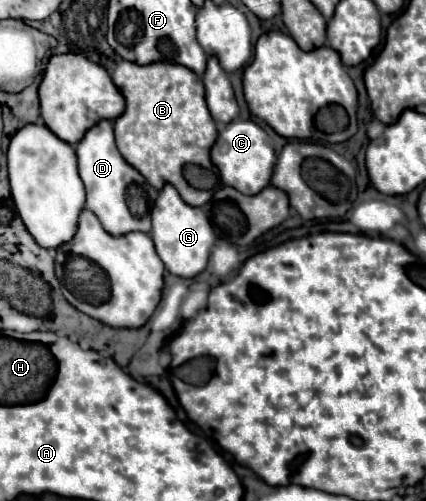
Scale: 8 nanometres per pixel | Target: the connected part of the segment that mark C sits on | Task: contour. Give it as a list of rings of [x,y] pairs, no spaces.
[[[235,119],[227,123],[225,129],[219,133],[219,139],[211,149],[211,159],[213,165],[219,169],[221,181],[225,185],[235,187],[243,195],[257,195],[269,185],[277,157],[271,137],[257,123]]]

